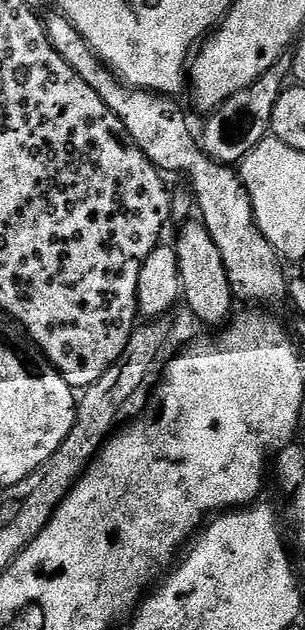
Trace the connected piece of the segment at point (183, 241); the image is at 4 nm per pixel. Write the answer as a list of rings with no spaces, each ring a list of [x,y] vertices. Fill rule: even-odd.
[[[197,219],[190,220],[178,232],[178,241],[172,247],[178,255],[180,266],[180,282],[182,283],[181,299],[186,300],[190,312],[202,324],[218,324],[222,326],[231,319],[230,307],[236,304],[234,291],[228,286],[228,274],[224,270],[224,258],[220,258],[220,250],[216,250],[216,242],[212,242],[212,234]]]

